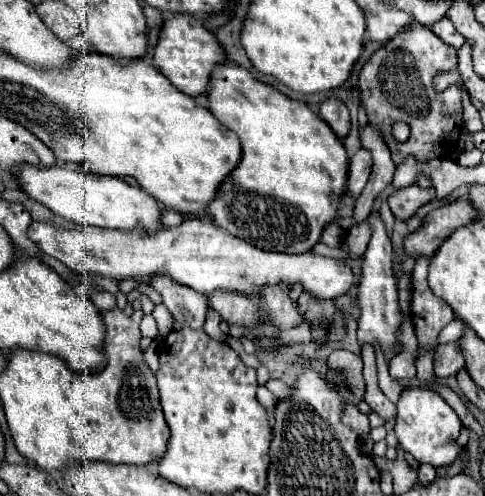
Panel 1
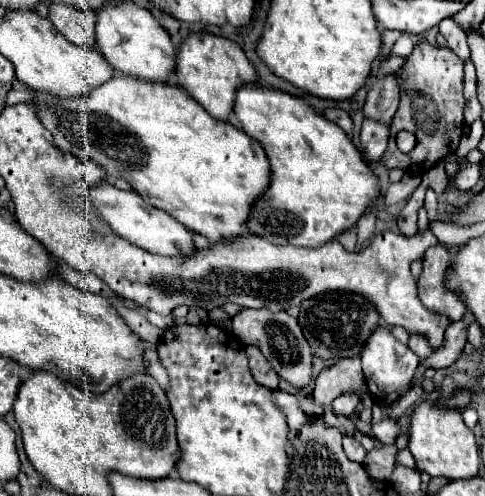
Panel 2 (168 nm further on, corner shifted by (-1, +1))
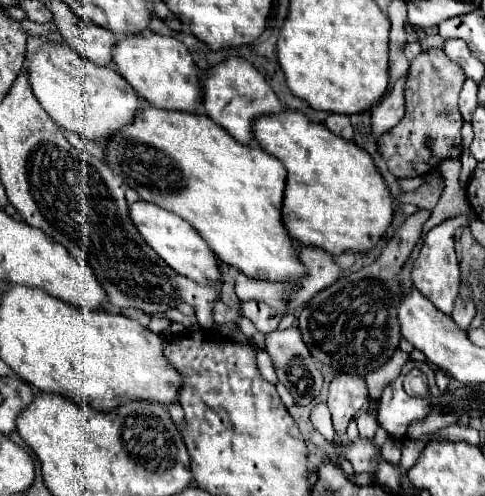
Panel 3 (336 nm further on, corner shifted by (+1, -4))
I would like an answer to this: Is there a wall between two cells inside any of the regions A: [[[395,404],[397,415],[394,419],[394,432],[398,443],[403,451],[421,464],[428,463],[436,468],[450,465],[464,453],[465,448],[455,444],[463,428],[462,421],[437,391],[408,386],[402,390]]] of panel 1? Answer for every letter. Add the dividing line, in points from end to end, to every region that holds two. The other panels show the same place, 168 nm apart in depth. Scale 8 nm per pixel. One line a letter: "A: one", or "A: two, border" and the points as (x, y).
A: one

